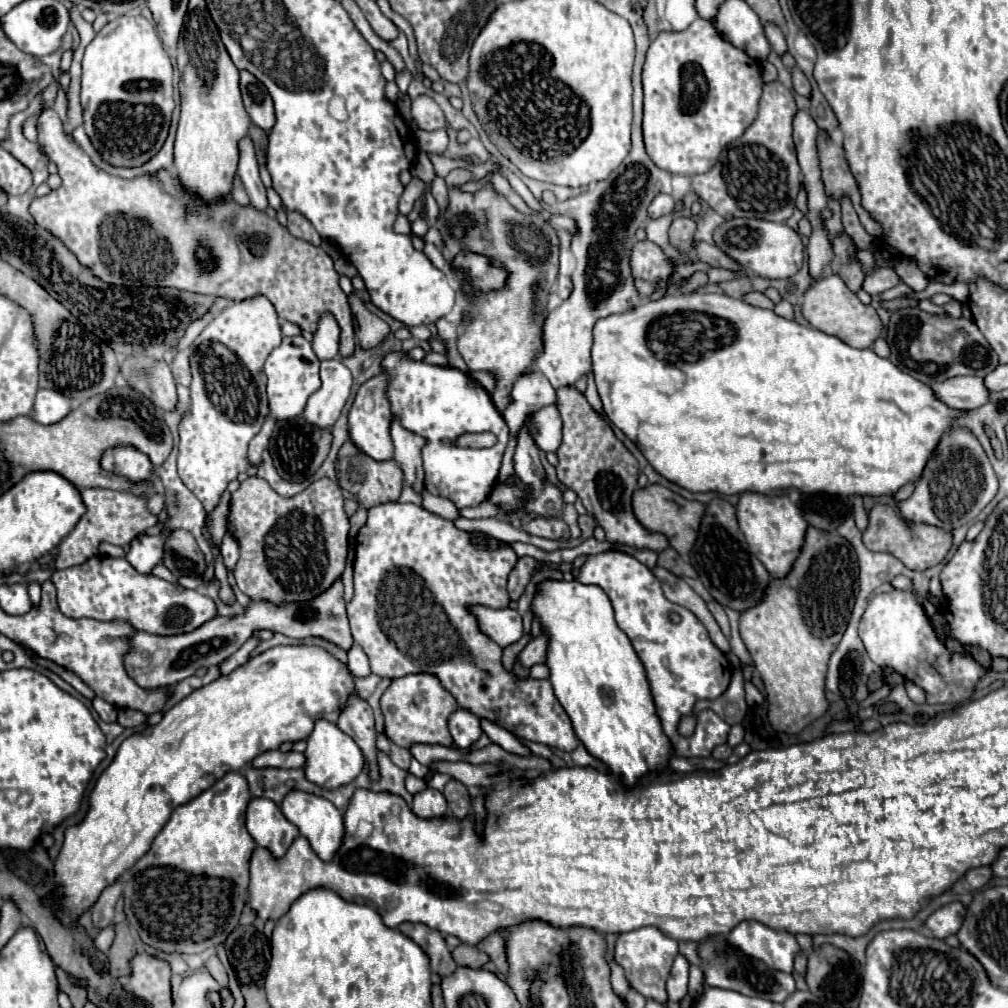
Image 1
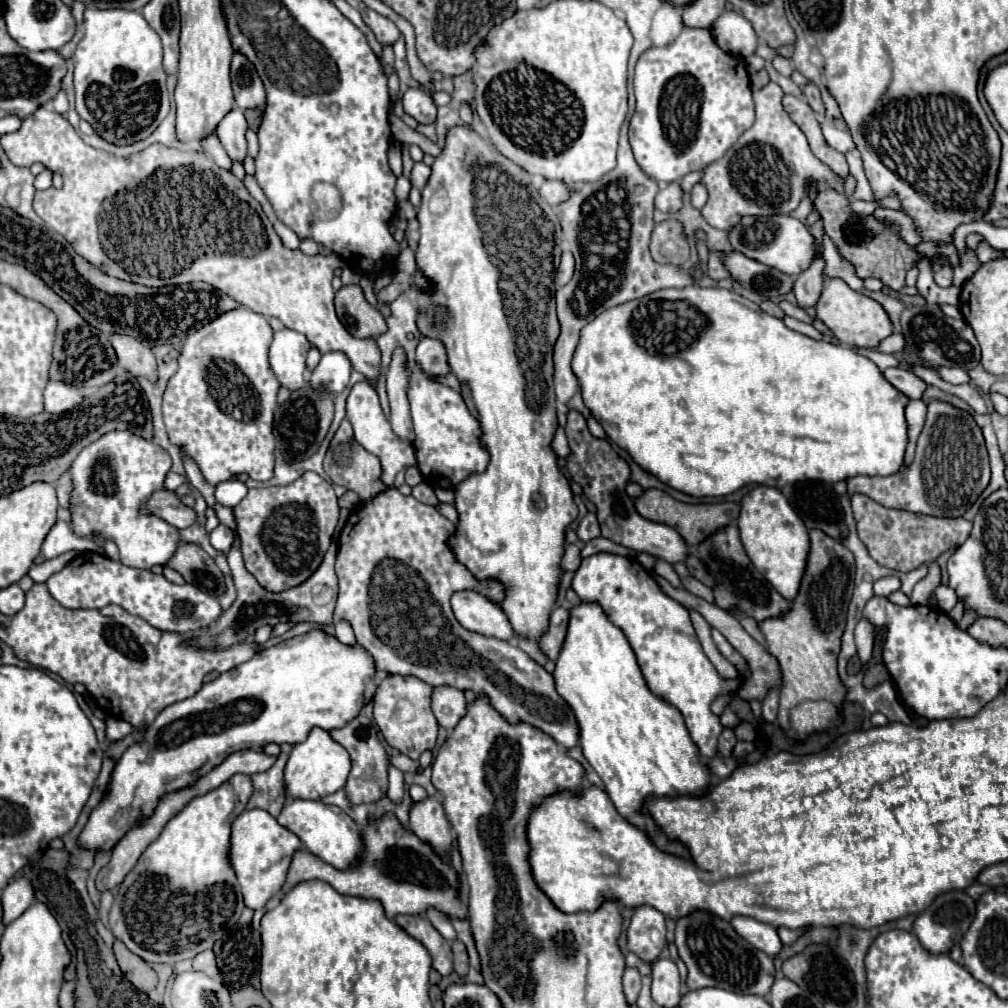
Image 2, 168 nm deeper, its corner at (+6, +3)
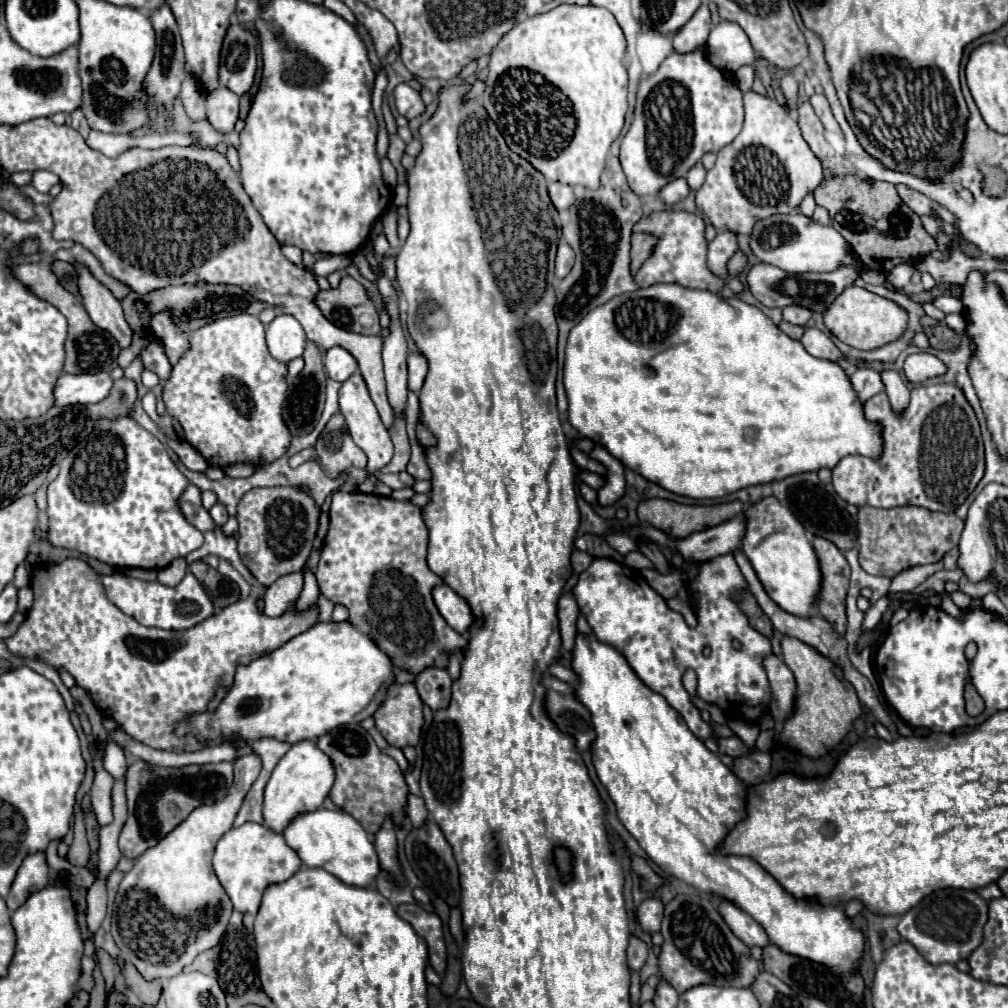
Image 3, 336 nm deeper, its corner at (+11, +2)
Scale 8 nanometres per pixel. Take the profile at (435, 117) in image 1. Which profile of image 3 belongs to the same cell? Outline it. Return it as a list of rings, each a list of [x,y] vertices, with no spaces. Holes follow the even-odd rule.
[[[398,84],[396,90],[394,90],[394,100],[396,100],[396,110],[398,114],[406,116],[408,120],[410,118],[416,118],[418,114],[424,112],[424,102],[420,98],[420,94],[408,86],[408,84]]]

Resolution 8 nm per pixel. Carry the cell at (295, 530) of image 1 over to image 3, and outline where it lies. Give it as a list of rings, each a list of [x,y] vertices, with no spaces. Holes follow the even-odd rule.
[[[296,486],[254,488],[242,496],[238,504],[238,550],[258,582],[270,586],[276,578],[302,570],[316,538],[318,518],[320,510],[314,498]]]

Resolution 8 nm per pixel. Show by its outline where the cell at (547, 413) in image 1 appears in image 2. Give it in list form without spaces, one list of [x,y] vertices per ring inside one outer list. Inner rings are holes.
[[[559,425],[557,431],[555,431],[555,437],[553,437],[553,441],[551,441],[551,449],[555,451],[555,455],[559,455],[559,457],[563,457],[563,459],[569,455],[567,437],[565,437],[565,431],[563,431],[561,425]]]

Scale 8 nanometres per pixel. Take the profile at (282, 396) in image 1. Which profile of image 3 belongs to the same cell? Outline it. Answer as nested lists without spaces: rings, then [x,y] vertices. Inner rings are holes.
[[[278,312],[276,318],[266,326],[266,342],[270,354],[278,362],[290,362],[292,358],[302,356],[306,346],[306,334],[296,318],[290,314]]]

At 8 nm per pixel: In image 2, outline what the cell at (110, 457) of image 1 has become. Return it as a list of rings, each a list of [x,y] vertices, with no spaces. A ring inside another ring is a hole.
[[[111,431],[87,445],[77,459],[73,461],[71,475],[73,475],[73,503],[71,503],[71,515],[73,515],[73,531],[79,537],[87,537],[89,533],[97,531],[103,535],[103,539],[113,539],[119,547],[121,563],[127,567],[139,567],[139,569],[151,569],[153,565],[165,565],[171,555],[175,553],[175,547],[179,543],[179,533],[173,525],[165,523],[159,517],[153,515],[141,515],[139,507],[143,501],[159,491],[163,487],[163,479],[167,471],[171,469],[171,457],[153,441],[147,441],[135,433],[129,431]]]

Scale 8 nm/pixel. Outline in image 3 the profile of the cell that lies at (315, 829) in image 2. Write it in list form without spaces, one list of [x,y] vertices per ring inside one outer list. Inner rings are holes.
[[[318,808],[314,812],[300,814],[284,830],[284,838],[288,846],[300,856],[304,866],[324,868],[344,884],[364,888],[364,886],[370,886],[380,874],[380,862],[378,862],[374,844],[370,842],[364,828],[350,814],[342,810]]]

